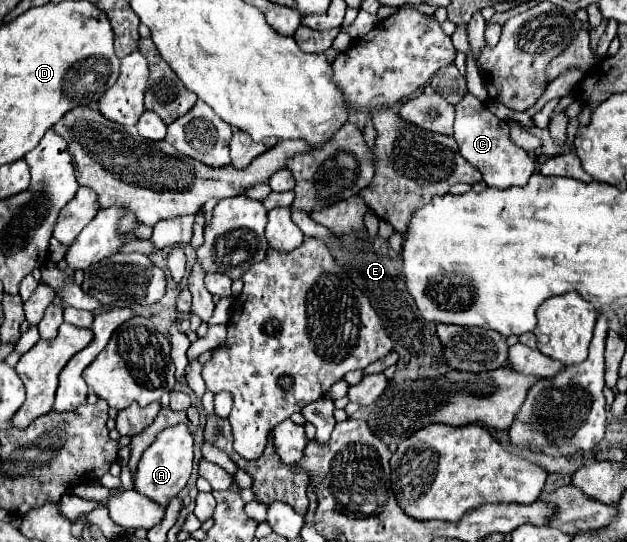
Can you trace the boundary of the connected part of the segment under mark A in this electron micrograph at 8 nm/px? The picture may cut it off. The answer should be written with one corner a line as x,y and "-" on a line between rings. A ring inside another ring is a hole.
184,423
162,429
156,435
154,443
144,451
144,455
138,463
138,471
134,475
134,489
138,489
142,495
146,495
152,501
158,501
160,505
166,507
170,497
178,495
180,489
184,489
184,485
192,473
192,459
194,459
192,445
194,445
192,433

